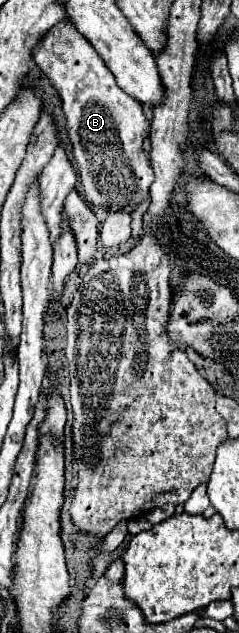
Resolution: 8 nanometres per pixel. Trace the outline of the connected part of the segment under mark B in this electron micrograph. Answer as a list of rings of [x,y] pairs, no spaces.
[[[68,20],[50,28],[34,46],[32,56],[62,96],[72,158],[78,166],[80,192],[86,202],[116,210],[136,208],[148,196],[154,180],[152,166],[142,150],[150,122],[144,118],[140,102],[116,84],[114,74],[100,60],[98,52]]]

